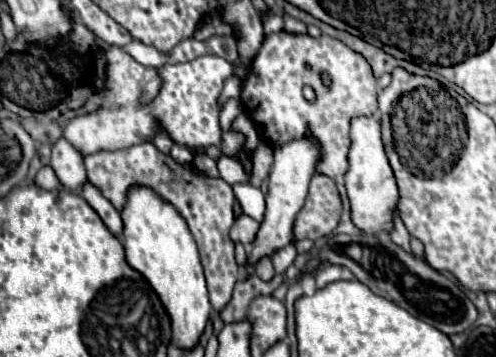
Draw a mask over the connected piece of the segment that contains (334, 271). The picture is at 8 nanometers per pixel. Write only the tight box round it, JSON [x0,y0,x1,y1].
[315,265,355,289]

